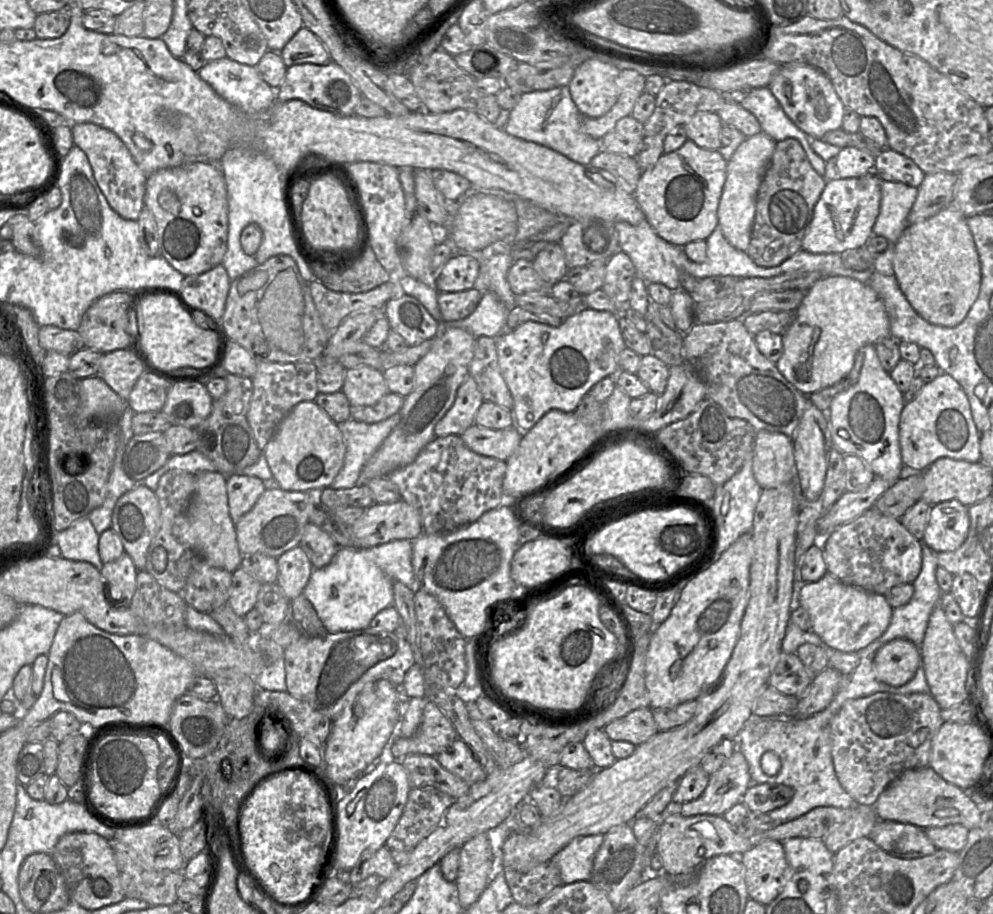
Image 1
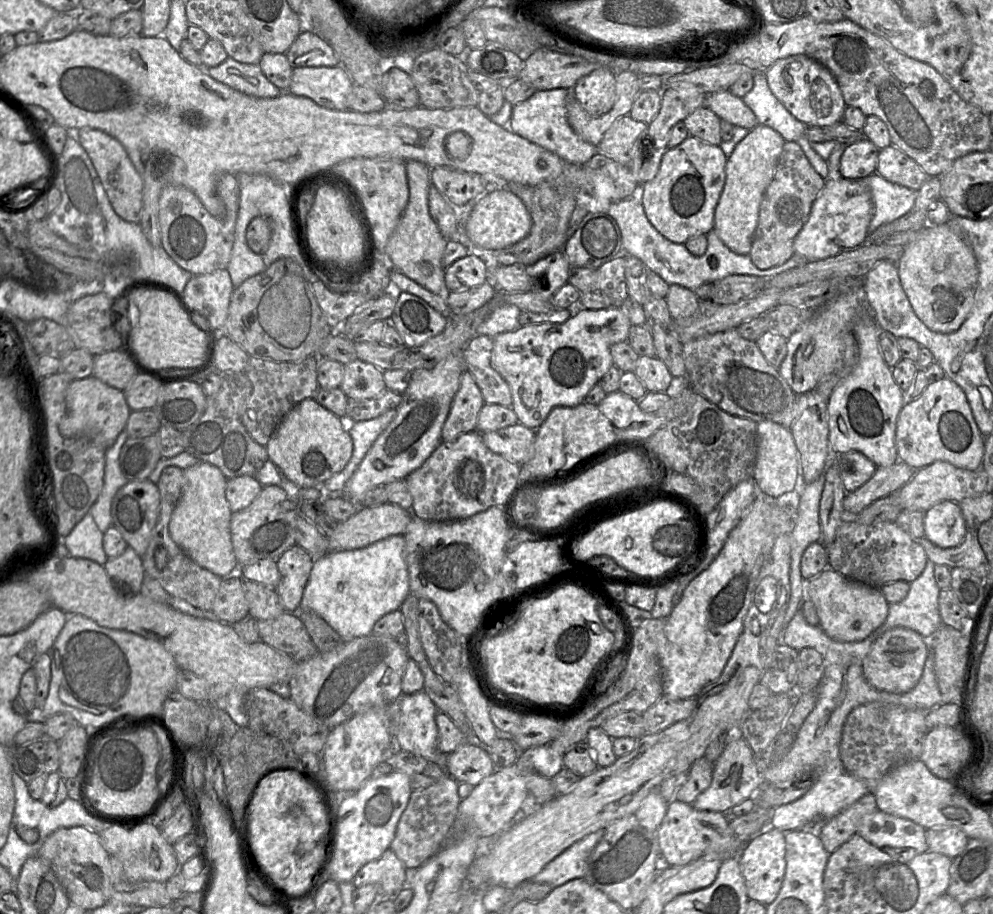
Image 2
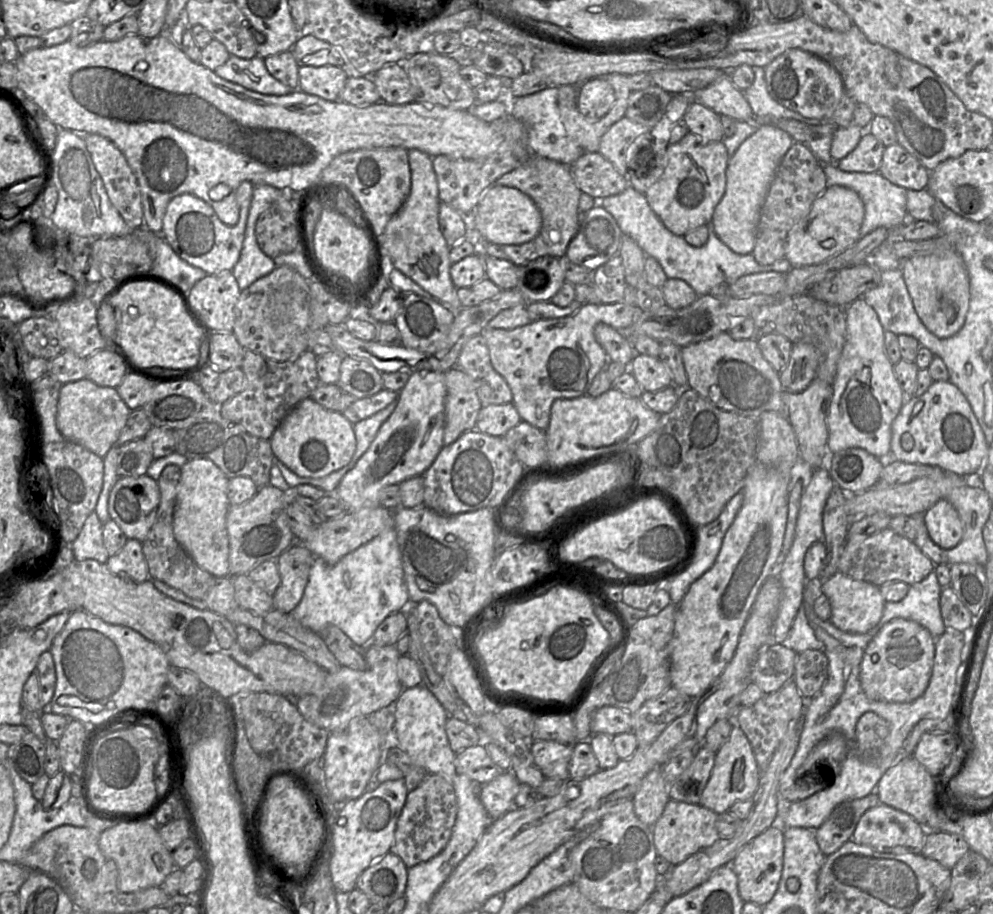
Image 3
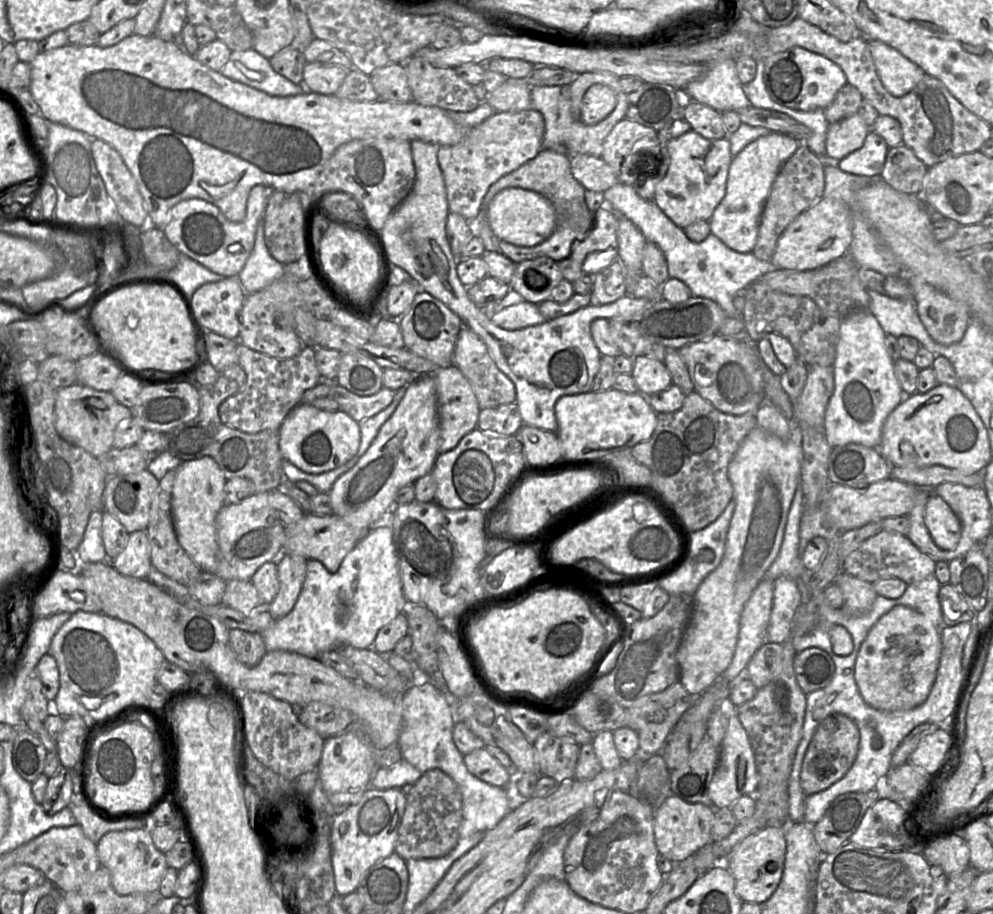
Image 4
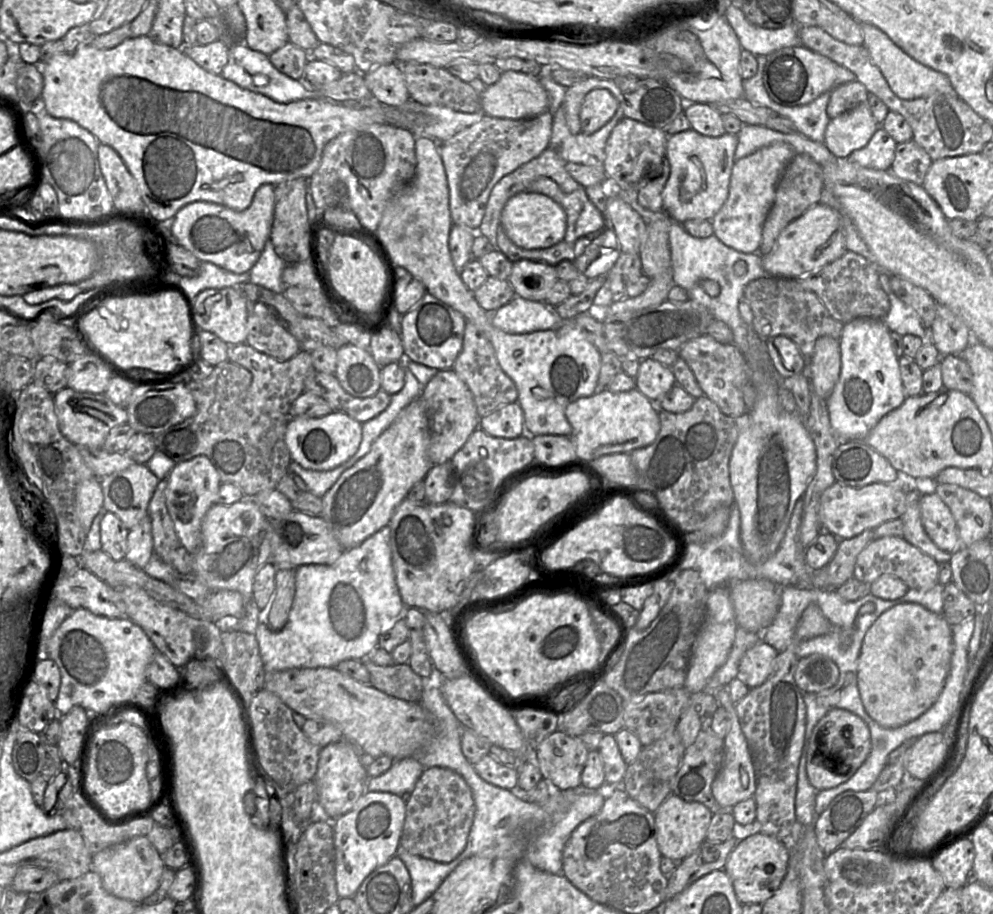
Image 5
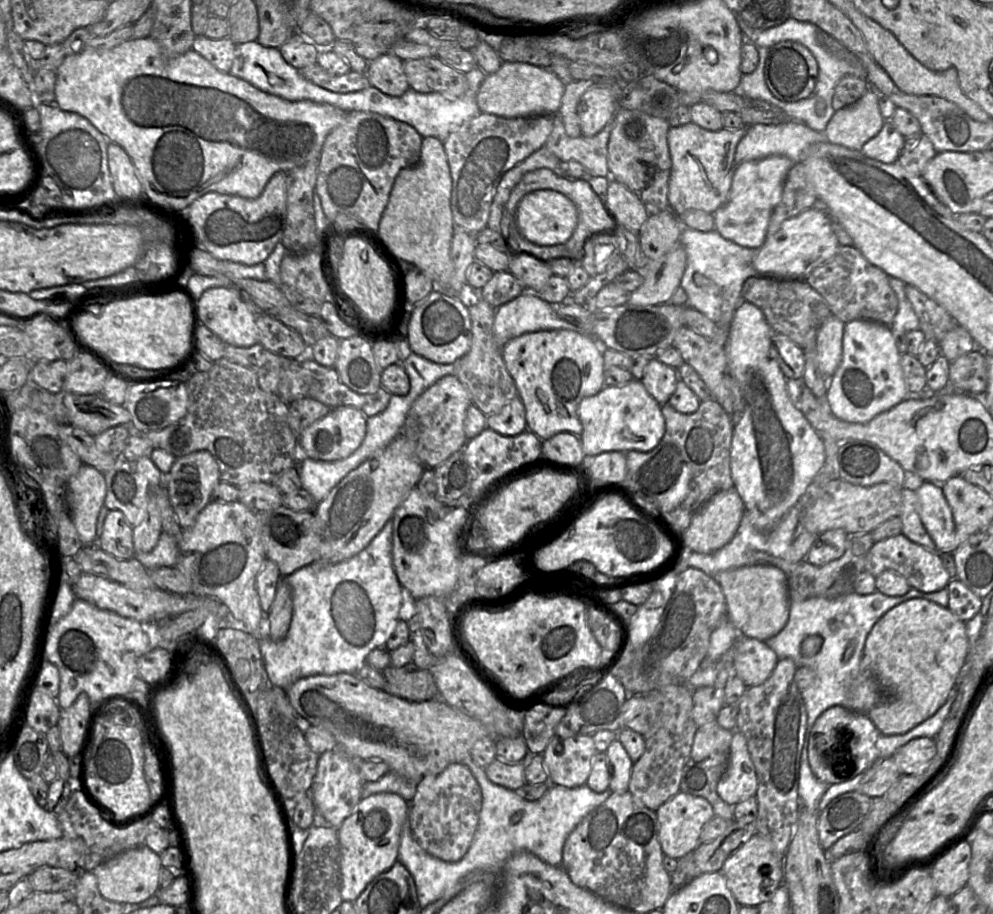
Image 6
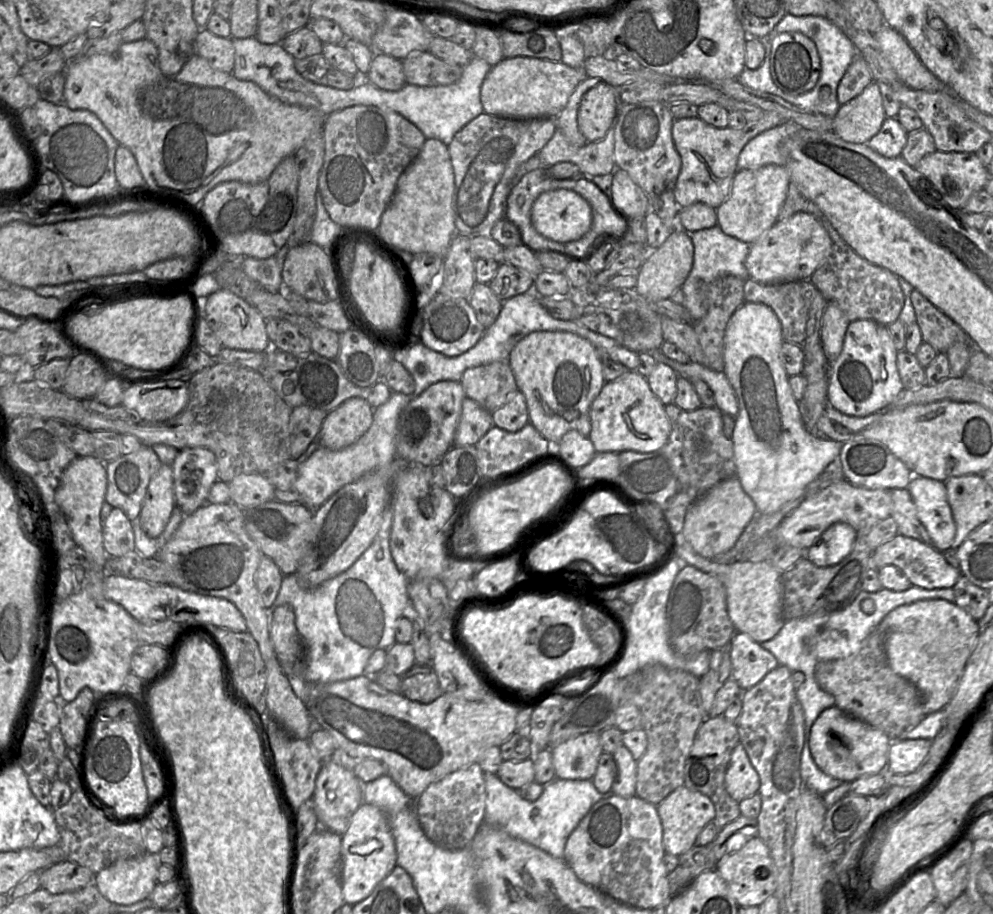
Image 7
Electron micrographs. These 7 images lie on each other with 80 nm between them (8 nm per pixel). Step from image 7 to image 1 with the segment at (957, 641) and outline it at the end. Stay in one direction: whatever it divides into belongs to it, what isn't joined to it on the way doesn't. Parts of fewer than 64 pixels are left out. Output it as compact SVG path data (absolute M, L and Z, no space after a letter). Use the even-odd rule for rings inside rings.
M897 638L877 650L873 674L878 681L898 687L908 683L920 665L920 649L907 639Z

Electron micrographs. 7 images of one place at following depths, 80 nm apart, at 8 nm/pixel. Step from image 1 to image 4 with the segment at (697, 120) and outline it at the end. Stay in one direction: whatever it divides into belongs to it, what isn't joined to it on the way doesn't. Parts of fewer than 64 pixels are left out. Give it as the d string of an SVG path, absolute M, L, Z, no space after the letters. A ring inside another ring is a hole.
M685 101L681 115L690 124L691 130L706 139L728 137L722 122L722 113L695 101Z

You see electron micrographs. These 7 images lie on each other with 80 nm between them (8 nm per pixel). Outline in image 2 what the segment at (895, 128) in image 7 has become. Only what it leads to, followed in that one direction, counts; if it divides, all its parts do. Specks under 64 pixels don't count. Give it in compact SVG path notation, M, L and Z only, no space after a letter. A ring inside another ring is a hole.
M867 138L847 146L840 159L840 175L847 179L863 179L875 173L879 151Z

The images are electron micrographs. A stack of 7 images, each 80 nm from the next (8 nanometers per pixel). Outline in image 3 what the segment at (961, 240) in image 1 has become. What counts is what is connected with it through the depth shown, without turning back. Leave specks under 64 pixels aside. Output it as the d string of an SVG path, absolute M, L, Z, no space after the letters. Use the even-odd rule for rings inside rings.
M957 251L943 256L916 256L903 261L902 275L914 309L923 325L939 338L956 334L963 326L970 301L970 279Z

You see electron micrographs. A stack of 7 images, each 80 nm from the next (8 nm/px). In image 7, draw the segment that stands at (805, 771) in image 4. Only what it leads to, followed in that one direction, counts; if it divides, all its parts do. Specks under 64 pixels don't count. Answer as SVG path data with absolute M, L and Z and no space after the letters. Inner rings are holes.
M837 706L827 708L819 714L812 725L809 738L810 752L818 768L843 782L885 772L891 743L892 739L882 730L845 713Z

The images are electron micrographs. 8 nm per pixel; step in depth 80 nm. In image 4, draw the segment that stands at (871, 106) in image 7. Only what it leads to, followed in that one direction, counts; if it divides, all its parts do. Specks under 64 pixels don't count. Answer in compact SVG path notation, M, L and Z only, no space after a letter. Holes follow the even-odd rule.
M857 112L836 123L830 124L826 135L826 155L828 159L830 161L840 161L853 151L861 148L870 130L871 128L866 125Z

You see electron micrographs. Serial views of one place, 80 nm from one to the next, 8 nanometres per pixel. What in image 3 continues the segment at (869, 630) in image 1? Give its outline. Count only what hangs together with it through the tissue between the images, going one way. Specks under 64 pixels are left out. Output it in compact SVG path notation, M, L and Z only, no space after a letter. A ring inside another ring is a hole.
M838 571L822 582L821 590L830 603L829 621L841 631L853 634L866 633L880 621L886 600L878 586L866 581L855 580Z

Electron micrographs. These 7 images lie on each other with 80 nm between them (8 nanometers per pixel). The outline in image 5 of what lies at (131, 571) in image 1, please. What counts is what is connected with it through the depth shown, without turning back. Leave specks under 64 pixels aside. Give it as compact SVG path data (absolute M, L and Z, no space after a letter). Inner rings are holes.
M145 516L136 526L129 530L125 560L143 569L153 555L153 537L151 520Z

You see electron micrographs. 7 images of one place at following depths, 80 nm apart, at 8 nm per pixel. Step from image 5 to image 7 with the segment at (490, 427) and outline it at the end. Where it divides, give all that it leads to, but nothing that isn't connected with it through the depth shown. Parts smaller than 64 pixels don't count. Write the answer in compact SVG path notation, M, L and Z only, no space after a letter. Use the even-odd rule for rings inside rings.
M515 391L499 408L491 412L493 425L509 432L516 432L529 423L527 404L523 393Z

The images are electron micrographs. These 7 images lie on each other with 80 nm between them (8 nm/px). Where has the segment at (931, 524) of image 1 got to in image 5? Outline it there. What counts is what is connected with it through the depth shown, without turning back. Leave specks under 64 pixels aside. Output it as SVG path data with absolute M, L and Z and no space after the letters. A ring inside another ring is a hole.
M925 491L920 499L921 521L925 532L941 550L953 553L958 545L956 521L939 495Z

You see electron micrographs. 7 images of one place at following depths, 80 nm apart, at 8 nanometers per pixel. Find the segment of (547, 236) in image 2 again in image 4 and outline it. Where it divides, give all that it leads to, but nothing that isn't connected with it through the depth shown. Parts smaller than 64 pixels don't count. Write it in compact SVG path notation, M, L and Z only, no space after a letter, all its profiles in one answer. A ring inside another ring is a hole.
M542 148L533 159L527 161L517 170L502 176L489 187L482 201L480 213L473 221L475 235L482 241L484 249L489 250L490 238L495 235L486 220L488 204L497 193L511 187L535 191L547 198L557 214L557 225L549 238L535 246L516 246L506 241L499 240L502 254L515 264L538 257L549 257L557 262L568 258L572 251L572 245L586 237L591 219L594 215L585 203L584 187L571 173L570 157L559 154L551 149Z

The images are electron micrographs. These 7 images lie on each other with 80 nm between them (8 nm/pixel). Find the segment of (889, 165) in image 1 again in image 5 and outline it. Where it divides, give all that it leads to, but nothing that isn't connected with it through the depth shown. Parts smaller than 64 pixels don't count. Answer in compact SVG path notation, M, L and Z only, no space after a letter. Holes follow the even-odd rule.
M911 139L897 144L889 170L900 179L922 185L931 164L927 152Z

